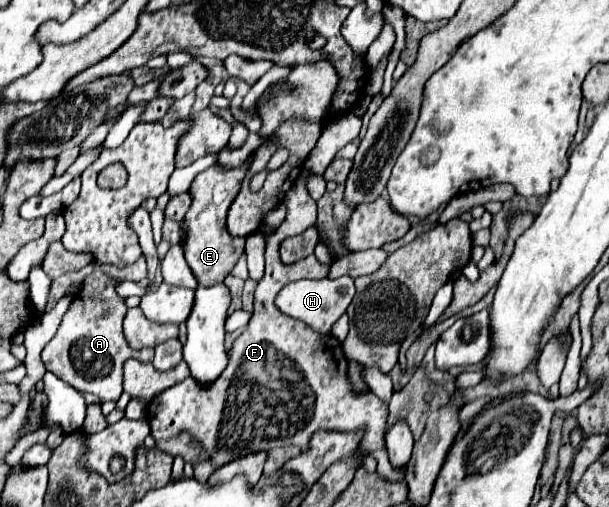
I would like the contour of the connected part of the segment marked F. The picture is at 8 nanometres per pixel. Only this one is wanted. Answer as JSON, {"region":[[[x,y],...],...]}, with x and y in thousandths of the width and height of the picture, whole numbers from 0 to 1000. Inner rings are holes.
{"region":[[[498,347],[468,385],[471,430],[448,465],[438,465],[435,540],[419,572],[419,611],[406,651],[383,675],[376,690],[376,718],[346,757],[327,757],[317,742],[268,769],[241,797],[241,828],[255,868],[281,868],[310,852],[330,884],[343,895],[353,923],[363,923],[389,903],[415,892],[438,892],[458,880],[491,880],[504,892],[507,868],[521,848],[583,852],[596,848],[589,892],[619,907],[619,935],[642,951],[662,951],[668,923],[642,919],[632,888],[635,797],[612,773],[593,781],[576,777],[570,757],[570,710],[547,663],[517,663],[504,639],[465,619],[452,604],[452,588],[468,560],[514,548],[524,552],[540,540],[540,529],[524,521],[517,505],[465,521],[458,509],[458,481],[471,465],[501,458],[521,438],[521,402],[501,371]],[[392,726],[392,757],[386,750]],[[468,730],[468,746],[465,746]],[[392,876],[392,895],[389,895]]]}

